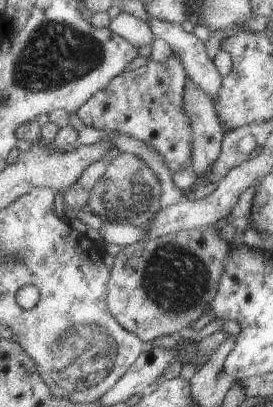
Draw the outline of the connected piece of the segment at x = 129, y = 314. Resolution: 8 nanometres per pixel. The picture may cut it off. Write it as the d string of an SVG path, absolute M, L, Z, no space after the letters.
M214 225L171 232L158 238L126 245L114 257L115 262L110 269L105 296L110 314L120 326L141 338L141 341L145 343L190 328L192 322L198 320L210 308L209 302L217 294L219 278L225 270L225 256L229 254L230 245L219 237L219 231Z

